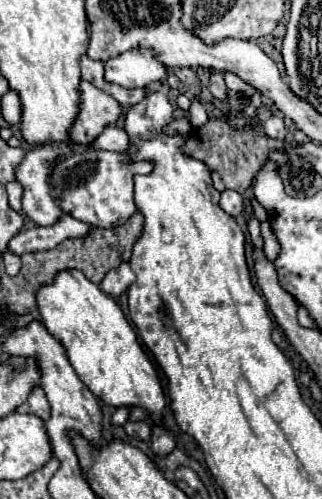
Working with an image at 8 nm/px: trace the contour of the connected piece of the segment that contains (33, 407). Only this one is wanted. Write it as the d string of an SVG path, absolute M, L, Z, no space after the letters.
M35 385L23 405L17 407L17 413L33 413L47 421L47 397L39 385Z

